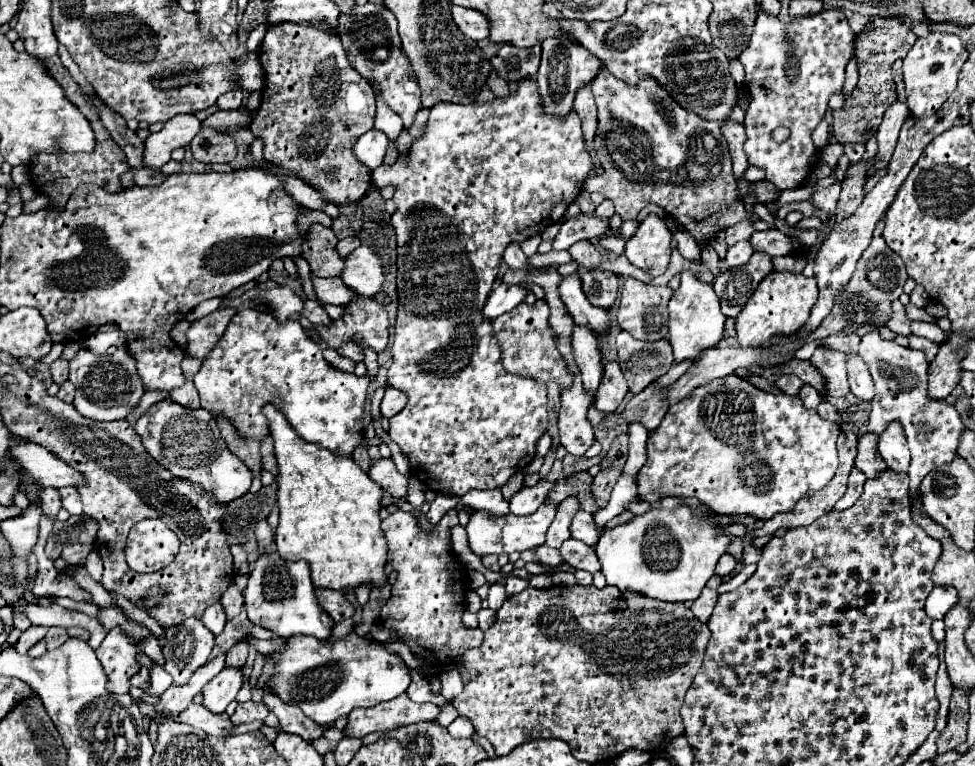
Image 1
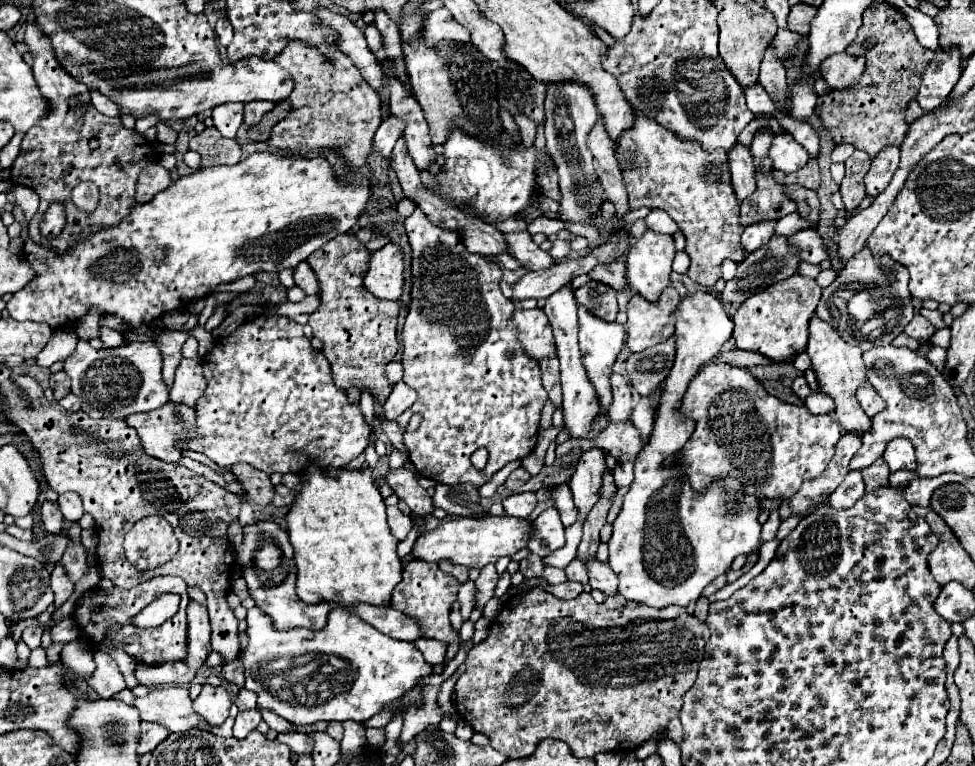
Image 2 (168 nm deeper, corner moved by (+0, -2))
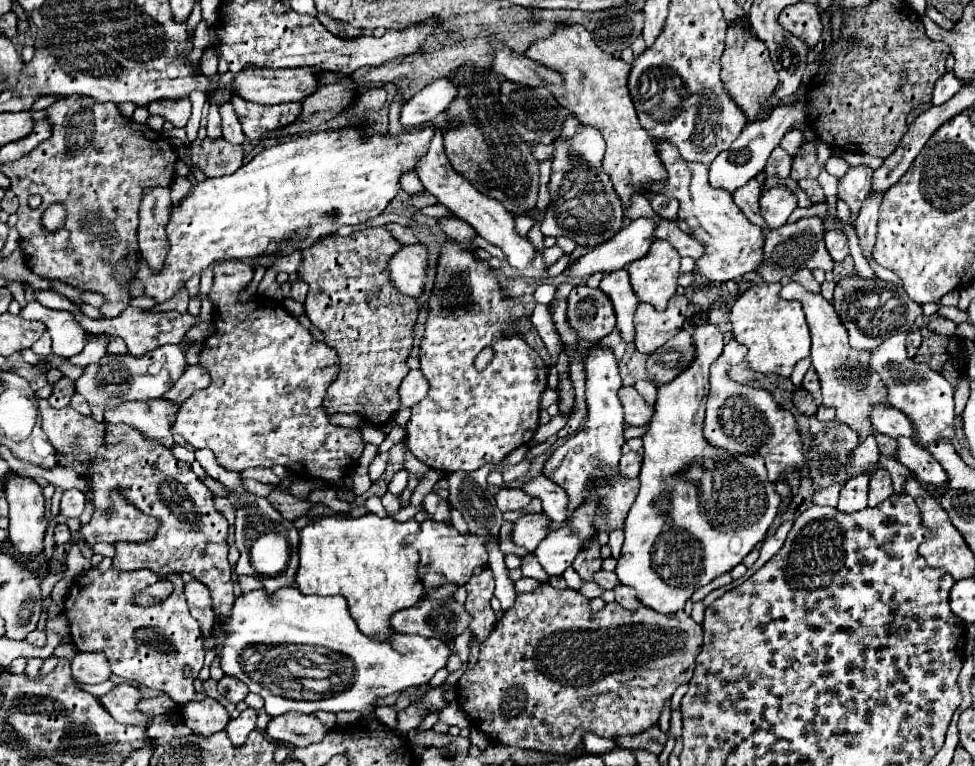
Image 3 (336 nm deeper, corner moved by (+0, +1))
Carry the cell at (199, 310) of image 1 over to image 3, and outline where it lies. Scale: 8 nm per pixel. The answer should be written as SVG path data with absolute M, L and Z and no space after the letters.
M98 335L96 339L87 342L84 350L79 355L70 358L70 362L77 366L87 366L98 361L107 353L108 336Z

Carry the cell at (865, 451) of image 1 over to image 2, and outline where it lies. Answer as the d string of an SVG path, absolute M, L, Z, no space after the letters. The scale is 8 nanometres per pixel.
M878 458L872 466L864 468L864 470L862 470L862 476L864 476L864 482L866 482L866 492L872 492L874 488L890 486L890 484L888 484L890 470L888 470L888 464L886 464L882 458Z

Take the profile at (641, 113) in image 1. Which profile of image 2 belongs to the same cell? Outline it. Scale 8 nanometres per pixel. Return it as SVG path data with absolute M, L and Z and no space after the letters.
M636 114L634 128L618 140L616 158L630 196L630 208L662 208L684 232L686 254L692 260L688 276L694 282L712 288L722 278L720 266L724 260L740 264L746 258L748 252L740 242L744 232L740 204L732 192L726 150L706 152L700 144L678 140L670 130L656 124L656 120Z

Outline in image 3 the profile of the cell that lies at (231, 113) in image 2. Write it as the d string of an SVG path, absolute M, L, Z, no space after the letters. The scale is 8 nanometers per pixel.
M230 101L222 103L220 105L220 117L222 117L222 137L234 145L240 145L246 137L242 133L242 127L240 127L240 121L234 113L234 107Z

